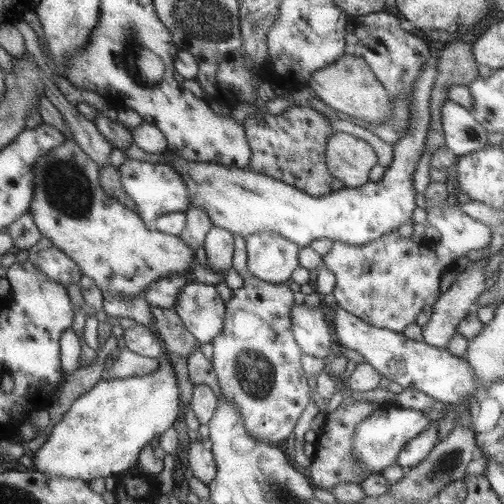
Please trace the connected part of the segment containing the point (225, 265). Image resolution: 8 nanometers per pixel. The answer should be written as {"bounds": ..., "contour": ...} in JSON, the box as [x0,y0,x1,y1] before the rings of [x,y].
{"bounds":[204,226,235,272],"contour":[[[213,226],[206,236],[204,248],[209,266],[224,272],[232,265],[235,251],[235,237],[228,230]]]}

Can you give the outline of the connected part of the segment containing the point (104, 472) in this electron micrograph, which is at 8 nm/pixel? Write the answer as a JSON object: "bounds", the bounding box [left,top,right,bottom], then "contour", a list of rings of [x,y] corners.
{"bounds":[32,355,179,483],"contour":[[[168,355],[159,359],[159,368],[152,374],[126,378],[100,379],[96,386],[81,394],[52,428],[52,434],[43,438],[43,446],[32,454],[33,470],[48,477],[80,479],[89,483],[96,478],[118,476],[132,469],[139,460],[140,451],[150,444],[156,435],[167,432],[178,416],[179,386],[176,385],[174,369],[167,361]]]}

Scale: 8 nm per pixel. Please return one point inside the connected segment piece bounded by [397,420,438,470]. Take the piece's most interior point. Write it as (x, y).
(416, 450)

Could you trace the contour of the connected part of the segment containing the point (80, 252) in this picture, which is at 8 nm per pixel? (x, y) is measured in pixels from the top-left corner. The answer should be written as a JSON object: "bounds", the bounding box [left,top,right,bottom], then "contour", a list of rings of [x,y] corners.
{"bounds":[29,139,196,298],"contour":[[[69,139],[33,162],[33,197],[29,211],[42,235],[67,254],[79,266],[81,274],[92,278],[102,292],[112,291],[122,298],[136,296],[144,292],[151,282],[175,274],[182,275],[187,282],[191,282],[191,268],[196,259],[193,250],[180,236],[164,234],[157,228],[150,230],[138,212],[106,194],[99,181],[99,172],[100,166]]]}

